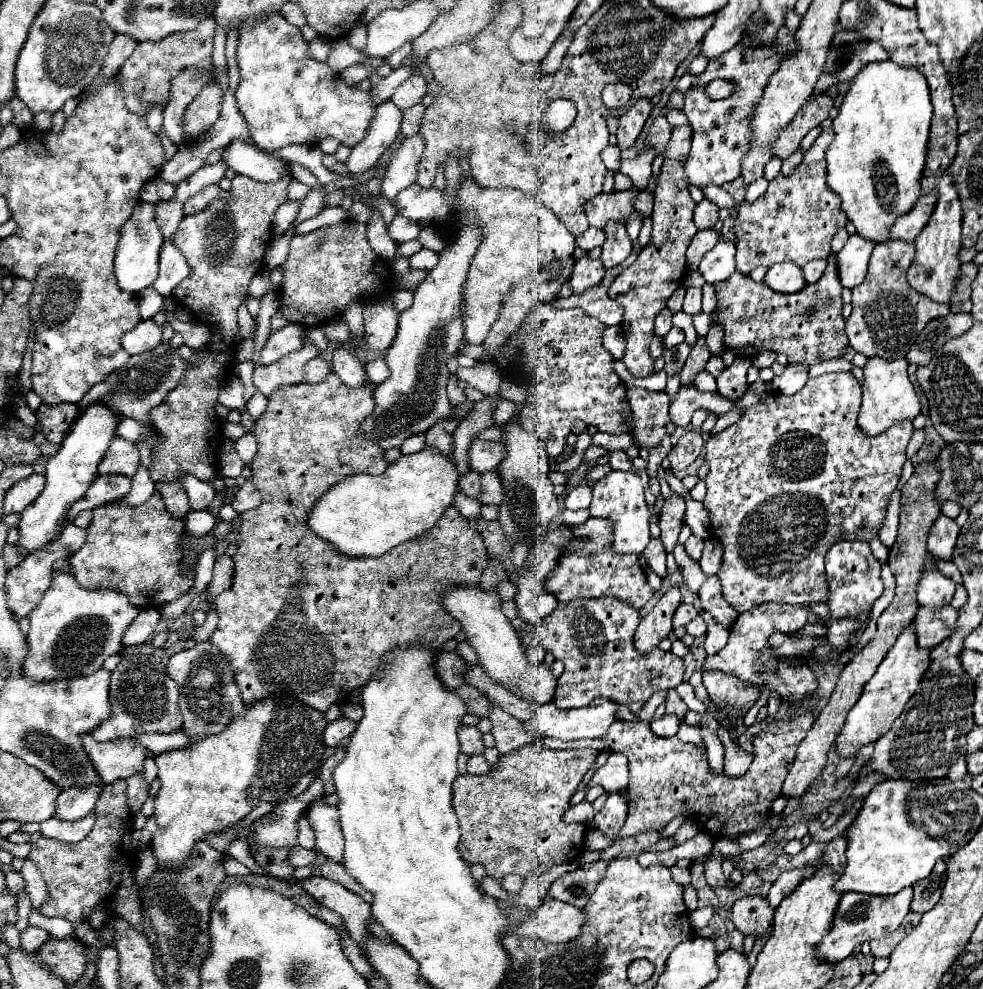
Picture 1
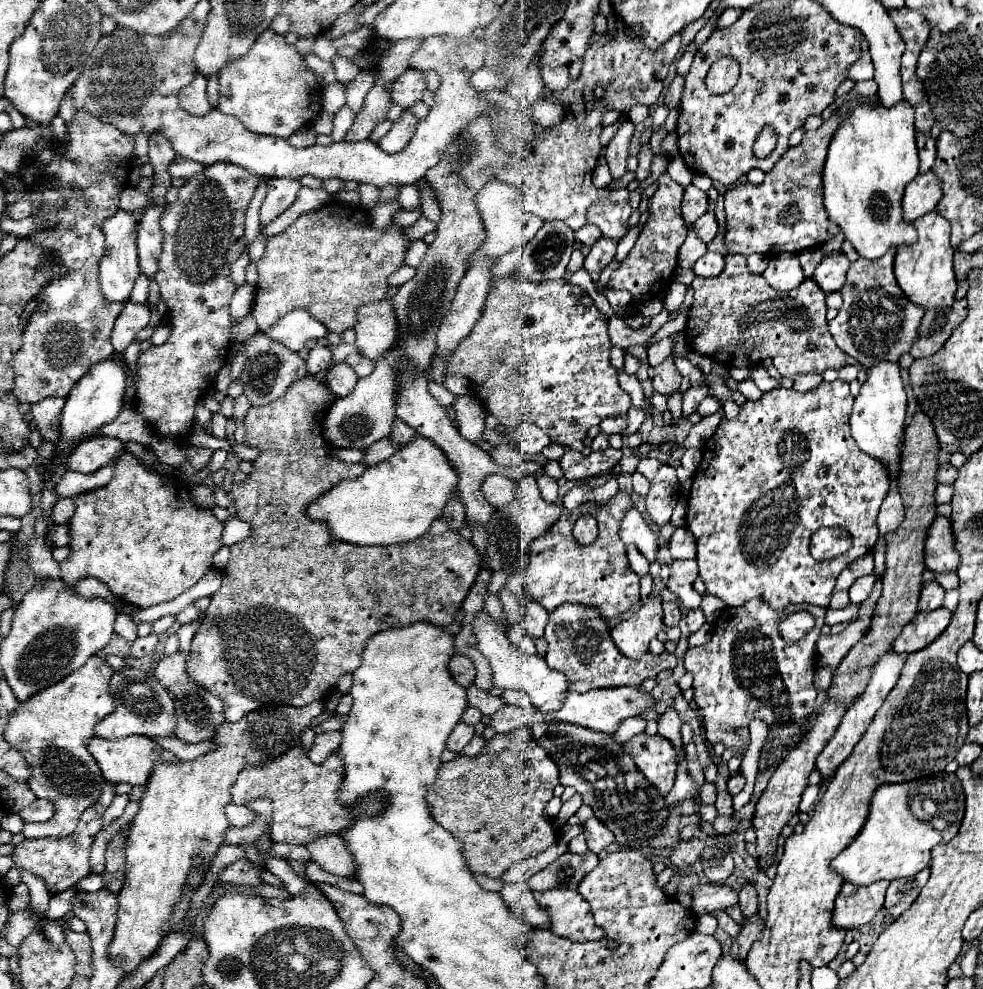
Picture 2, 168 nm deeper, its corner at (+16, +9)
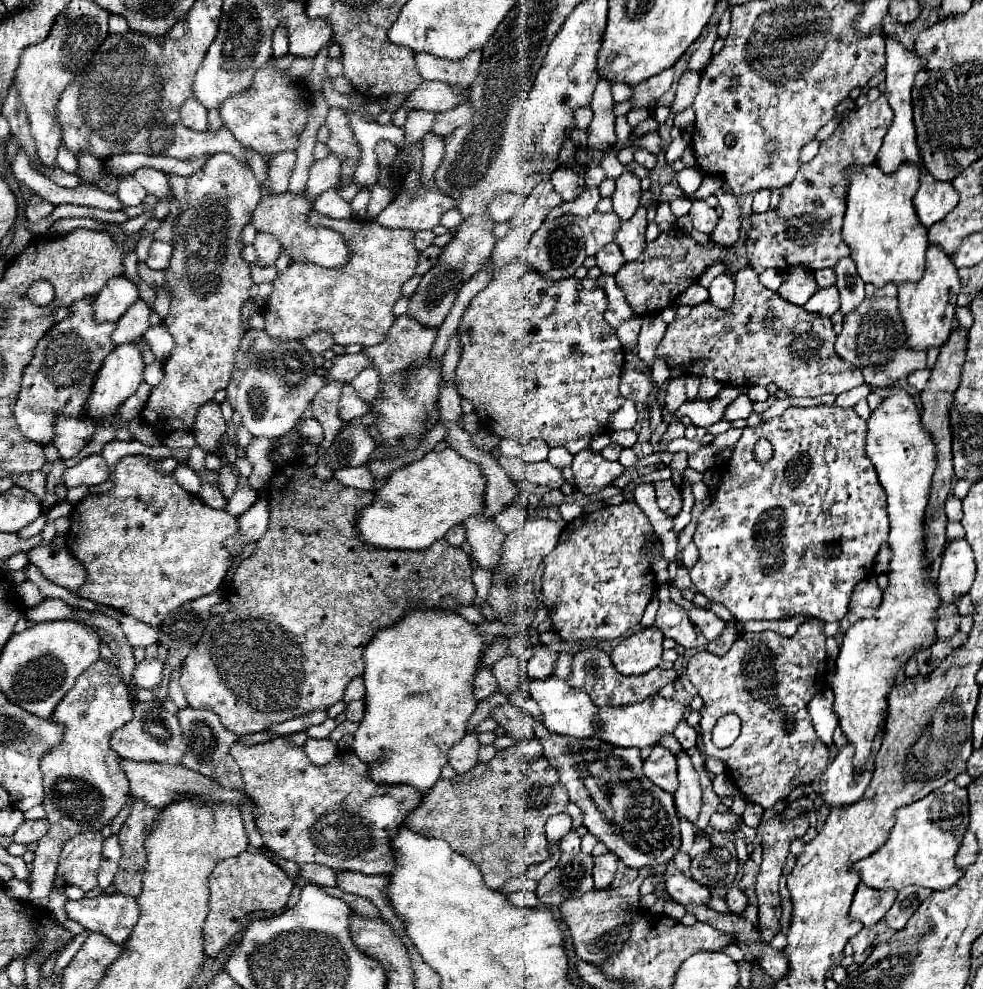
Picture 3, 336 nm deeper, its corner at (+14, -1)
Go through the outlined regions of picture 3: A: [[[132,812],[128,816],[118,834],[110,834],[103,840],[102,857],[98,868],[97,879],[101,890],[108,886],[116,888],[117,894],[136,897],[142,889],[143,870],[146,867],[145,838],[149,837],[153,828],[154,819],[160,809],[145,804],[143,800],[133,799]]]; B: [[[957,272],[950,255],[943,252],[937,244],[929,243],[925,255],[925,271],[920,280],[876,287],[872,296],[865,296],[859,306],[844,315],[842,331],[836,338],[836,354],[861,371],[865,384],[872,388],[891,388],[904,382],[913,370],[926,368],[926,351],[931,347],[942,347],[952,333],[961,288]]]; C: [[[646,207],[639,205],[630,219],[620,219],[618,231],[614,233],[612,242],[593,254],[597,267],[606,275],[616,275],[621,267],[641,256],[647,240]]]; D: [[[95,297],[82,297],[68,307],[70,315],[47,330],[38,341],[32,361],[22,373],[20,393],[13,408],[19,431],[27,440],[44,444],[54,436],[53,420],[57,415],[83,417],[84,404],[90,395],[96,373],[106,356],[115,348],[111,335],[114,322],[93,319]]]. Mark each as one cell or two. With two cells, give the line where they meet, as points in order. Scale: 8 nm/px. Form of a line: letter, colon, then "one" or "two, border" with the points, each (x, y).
A: two, border (117, 834), (120, 857), (111, 884)
B: two, border (897, 285), (897, 307), (904, 326), (905, 342), (915, 350), (925, 351)
C: two, border (614, 241), (621, 255), (627, 261)
D: one

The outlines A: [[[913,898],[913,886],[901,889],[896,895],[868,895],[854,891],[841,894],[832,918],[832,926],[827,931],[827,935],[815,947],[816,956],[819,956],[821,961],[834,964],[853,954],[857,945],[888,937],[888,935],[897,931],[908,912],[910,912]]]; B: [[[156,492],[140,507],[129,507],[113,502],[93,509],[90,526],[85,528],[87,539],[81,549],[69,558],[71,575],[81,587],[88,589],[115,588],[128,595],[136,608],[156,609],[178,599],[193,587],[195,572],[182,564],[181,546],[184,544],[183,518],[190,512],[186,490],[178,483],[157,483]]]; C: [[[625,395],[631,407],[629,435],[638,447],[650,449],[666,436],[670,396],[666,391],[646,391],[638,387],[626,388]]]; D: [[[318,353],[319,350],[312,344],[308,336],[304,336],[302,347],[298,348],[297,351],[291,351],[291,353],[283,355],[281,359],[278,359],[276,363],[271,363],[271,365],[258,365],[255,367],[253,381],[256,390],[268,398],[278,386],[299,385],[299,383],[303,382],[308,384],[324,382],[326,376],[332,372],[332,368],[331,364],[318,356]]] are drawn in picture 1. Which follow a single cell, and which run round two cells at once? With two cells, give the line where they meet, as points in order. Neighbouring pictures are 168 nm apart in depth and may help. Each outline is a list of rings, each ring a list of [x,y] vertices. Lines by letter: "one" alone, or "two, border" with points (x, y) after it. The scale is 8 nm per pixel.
A: one
B: two, border (156, 491), (161, 496), (165, 508), (174, 517), (182, 519)
C: one
D: two, border (317, 356), (312, 358), (303, 367), (303, 381)

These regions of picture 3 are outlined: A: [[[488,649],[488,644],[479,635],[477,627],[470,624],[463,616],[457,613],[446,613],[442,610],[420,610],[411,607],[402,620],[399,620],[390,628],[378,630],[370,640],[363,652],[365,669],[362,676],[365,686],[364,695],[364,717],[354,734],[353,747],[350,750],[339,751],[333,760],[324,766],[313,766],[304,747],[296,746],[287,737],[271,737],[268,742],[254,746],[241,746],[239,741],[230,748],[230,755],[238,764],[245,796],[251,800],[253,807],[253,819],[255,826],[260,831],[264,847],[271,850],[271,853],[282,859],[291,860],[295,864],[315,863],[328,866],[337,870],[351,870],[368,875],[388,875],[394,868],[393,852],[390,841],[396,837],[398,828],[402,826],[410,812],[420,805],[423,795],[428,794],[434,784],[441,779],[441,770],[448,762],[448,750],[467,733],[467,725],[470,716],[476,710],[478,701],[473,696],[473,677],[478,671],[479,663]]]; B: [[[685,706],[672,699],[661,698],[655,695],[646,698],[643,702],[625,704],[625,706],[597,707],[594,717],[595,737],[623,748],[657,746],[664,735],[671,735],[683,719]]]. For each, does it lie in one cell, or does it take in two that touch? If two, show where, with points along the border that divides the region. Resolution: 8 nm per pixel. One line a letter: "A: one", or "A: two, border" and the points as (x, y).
A: two, border (352, 748), (366, 765), (366, 774), (370, 779), (379, 783), (411, 785), (423, 794)
B: one

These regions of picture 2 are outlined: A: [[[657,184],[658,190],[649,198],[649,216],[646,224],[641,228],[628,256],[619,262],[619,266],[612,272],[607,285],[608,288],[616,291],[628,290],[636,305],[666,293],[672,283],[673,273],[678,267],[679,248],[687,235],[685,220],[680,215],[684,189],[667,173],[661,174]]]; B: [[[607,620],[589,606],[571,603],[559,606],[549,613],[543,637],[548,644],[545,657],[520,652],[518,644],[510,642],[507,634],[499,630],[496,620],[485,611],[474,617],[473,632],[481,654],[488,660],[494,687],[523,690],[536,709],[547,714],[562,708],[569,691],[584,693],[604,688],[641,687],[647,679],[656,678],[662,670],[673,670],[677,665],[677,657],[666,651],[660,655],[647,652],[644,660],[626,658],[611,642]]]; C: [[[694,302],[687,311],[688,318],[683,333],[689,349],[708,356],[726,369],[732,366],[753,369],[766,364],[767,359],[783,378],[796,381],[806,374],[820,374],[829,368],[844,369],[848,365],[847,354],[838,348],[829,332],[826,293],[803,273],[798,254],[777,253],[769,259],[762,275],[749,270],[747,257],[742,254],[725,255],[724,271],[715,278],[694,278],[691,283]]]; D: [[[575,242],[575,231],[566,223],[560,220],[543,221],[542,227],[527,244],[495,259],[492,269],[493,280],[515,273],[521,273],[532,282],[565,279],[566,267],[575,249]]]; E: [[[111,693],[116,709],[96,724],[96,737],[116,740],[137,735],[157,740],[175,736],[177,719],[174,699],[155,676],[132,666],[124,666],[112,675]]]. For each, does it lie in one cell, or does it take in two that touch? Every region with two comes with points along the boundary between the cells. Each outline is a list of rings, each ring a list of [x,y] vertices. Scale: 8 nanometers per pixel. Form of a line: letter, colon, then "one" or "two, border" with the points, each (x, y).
A: one
B: two, border (545, 657), (545, 662), (550, 667), (558, 669), (565, 675), (569, 690)
C: two, border (760, 275), (774, 288), (785, 291), (795, 288), (807, 277)
D: one
E: one

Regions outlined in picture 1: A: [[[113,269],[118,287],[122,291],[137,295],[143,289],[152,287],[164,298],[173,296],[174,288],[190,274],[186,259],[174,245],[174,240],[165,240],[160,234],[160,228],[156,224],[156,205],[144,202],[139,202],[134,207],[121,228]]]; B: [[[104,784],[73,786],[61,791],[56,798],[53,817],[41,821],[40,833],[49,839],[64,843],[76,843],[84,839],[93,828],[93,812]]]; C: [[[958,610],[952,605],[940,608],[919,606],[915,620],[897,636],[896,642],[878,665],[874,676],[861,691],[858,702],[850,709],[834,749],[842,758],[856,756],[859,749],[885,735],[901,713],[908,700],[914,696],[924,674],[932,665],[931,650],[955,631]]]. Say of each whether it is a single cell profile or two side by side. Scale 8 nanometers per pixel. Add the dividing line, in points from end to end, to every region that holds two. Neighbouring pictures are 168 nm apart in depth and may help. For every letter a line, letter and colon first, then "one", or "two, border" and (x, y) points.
A: two, border (164, 239), (159, 250), (158, 273), (151, 286)
B: two, border (92, 812), (75, 820), (66, 820), (54, 816)
C: two, border (914, 622), (917, 643), (921, 647), (930, 650)

